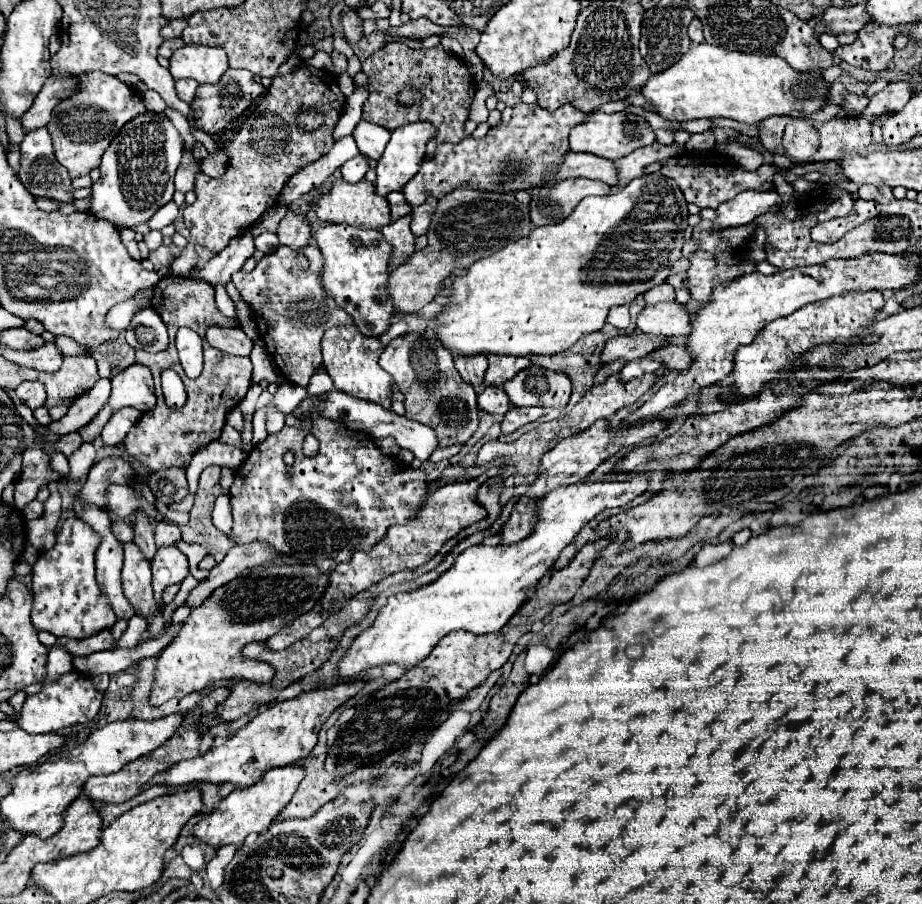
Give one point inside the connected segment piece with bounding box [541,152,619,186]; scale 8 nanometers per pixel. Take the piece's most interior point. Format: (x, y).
(576, 165)

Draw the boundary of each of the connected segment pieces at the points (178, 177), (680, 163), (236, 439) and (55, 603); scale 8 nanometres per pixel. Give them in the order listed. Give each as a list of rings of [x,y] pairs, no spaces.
[[[184,146],[183,156],[177,174],[175,174],[175,188],[181,192],[189,192],[195,186],[195,176],[201,172],[201,160],[188,152]]]
[[[717,150],[681,154],[681,156],[661,162],[663,176],[673,178],[679,184],[681,192],[685,194],[687,202],[697,204],[701,208],[717,208],[719,204],[735,198],[739,192],[745,192],[745,190],[763,190],[763,192],[773,190],[775,170],[777,170],[775,164],[763,164],[759,170],[749,172],[749,170],[733,164],[725,154],[721,154]]]
[[[225,425],[221,433],[221,440],[223,442],[227,442],[227,444],[233,444],[233,446],[237,446],[239,450],[243,450],[243,452],[249,452],[251,448],[253,448],[253,444],[243,444],[243,440],[241,440],[241,434],[237,432],[233,427]]]
[[[67,518],[57,534],[57,544],[39,554],[33,566],[35,602],[31,612],[33,626],[37,630],[51,632],[59,638],[89,638],[117,622],[111,604],[107,604],[107,598],[103,598],[103,592],[99,592],[99,584],[95,580],[97,546],[99,538],[91,532],[89,524],[83,524],[79,518]]]

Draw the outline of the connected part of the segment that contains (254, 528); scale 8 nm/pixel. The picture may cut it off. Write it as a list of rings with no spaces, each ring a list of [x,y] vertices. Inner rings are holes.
[[[311,416],[311,434],[319,440],[321,448],[319,448],[319,454],[313,456],[313,458],[307,458],[303,456],[301,452],[301,444],[303,444],[303,438],[305,438],[305,430],[303,428],[289,428],[285,426],[281,432],[277,434],[269,434],[261,444],[257,444],[247,460],[239,466],[239,470],[235,472],[235,482],[231,486],[231,506],[233,506],[233,532],[229,534],[229,538],[235,542],[235,544],[251,544],[255,540],[263,540],[263,544],[271,544],[271,548],[275,548],[275,552],[279,554],[287,554],[287,556],[293,556],[297,558],[299,562],[305,562],[305,564],[315,564],[321,572],[329,574],[331,570],[335,570],[335,564],[341,564],[341,562],[347,562],[351,560],[351,556],[359,550],[371,550],[375,544],[379,544],[379,540],[383,540],[383,536],[387,536],[387,528],[395,526],[395,524],[405,524],[405,520],[411,520],[415,516],[419,516],[419,510],[423,508],[423,504],[427,502],[427,496],[431,494],[429,492],[429,480],[427,480],[427,474],[423,470],[415,470],[411,466],[401,466],[397,460],[393,460],[391,456],[385,456],[381,454],[381,450],[375,446],[375,438],[373,436],[367,436],[365,432],[351,432],[349,428],[343,428],[343,424],[335,424],[333,420],[323,420],[323,416]],[[285,452],[293,452],[295,454],[295,476],[289,478],[285,474],[285,462],[283,462],[283,454]]]

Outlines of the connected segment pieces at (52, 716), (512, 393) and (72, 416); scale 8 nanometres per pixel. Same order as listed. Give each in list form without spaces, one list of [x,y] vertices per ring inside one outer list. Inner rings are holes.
[[[71,670],[67,672],[67,676],[59,676],[55,684],[47,684],[47,688],[41,688],[41,692],[27,696],[15,722],[27,734],[43,734],[43,732],[61,730],[65,726],[93,720],[101,708],[101,700],[103,700],[103,692],[99,692],[93,686],[91,676],[83,676],[81,672]]]
[[[529,366],[505,386],[513,406],[549,406],[563,408],[571,396],[571,380],[563,372],[551,372]]]
[[[101,378],[87,396],[81,396],[79,400],[73,402],[69,412],[61,420],[49,424],[49,430],[57,432],[57,434],[69,434],[69,432],[75,432],[75,430],[87,426],[97,416],[97,412],[103,408],[103,404],[107,402],[109,388],[111,388],[109,378]]]

